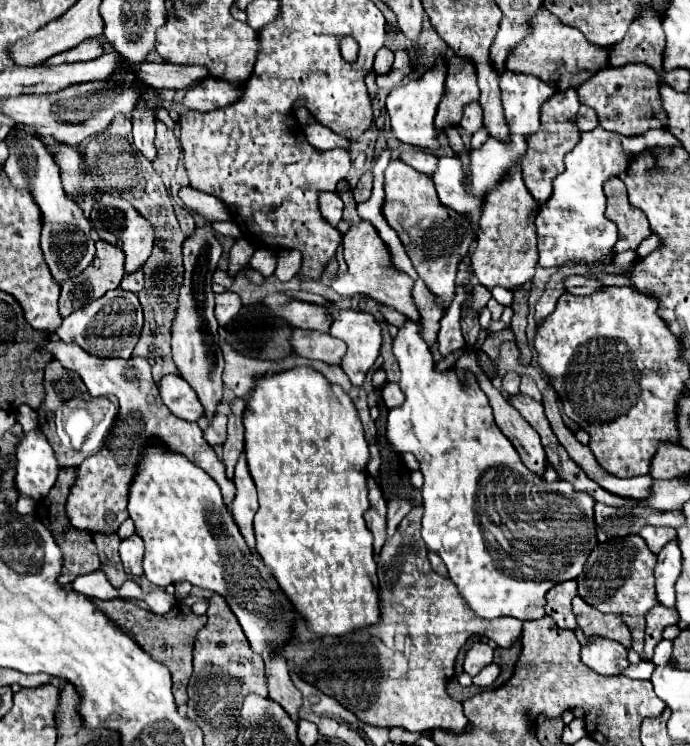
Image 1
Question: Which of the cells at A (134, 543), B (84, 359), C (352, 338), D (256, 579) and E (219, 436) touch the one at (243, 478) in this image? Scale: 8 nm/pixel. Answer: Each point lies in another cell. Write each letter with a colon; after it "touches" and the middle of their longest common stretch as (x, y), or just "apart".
A: apart
B: touches (234, 493)
C: apart
D: touches (239, 529)
E: apart

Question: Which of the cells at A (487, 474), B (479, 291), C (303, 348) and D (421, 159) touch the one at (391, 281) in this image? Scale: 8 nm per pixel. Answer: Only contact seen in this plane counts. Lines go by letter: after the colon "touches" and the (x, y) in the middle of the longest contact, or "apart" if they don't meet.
A: touches (413, 322)
B: apart
C: apart
D: apart

